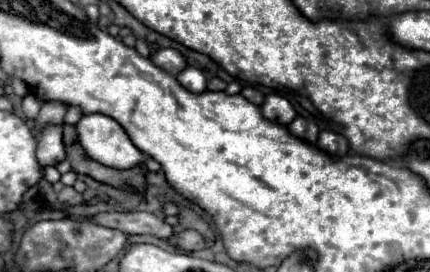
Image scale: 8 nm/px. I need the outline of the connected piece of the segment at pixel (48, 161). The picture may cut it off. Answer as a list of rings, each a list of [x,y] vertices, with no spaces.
[[[48,125],[40,131],[36,157],[42,167],[58,165],[62,159],[66,159],[62,143],[62,125]]]

